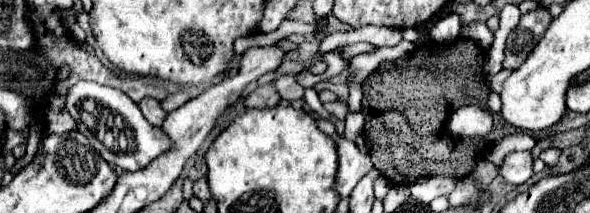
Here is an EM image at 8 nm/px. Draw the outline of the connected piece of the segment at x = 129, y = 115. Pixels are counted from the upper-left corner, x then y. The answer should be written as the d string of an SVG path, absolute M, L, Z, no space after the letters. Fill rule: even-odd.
M81 81L81 83L75 83L75 85L71 87L69 95L67 95L67 111L69 111L69 113L73 115L73 119L77 121L77 129L91 141L91 145L101 153L101 157L103 157L109 165L113 165L113 167L121 167L123 171L133 173L133 171L145 169L153 159L157 159L159 155L171 151L171 147L173 147L171 139L163 133L163 129L153 127L149 121L145 121L141 109L137 107L137 103L131 101L123 91L117 91L117 89L113 89L113 87L105 87L105 85L93 83L93 81ZM85 99L93 99L93 101L97 101L99 105L103 105L103 107L107 107L109 111L113 111L113 113L117 113L117 115L123 117L123 121L125 121L125 125L127 125L127 129L129 129L131 135L127 135L127 145L125 145L119 153L109 151L109 149L107 149L107 147L93 135L93 131L89 131L89 127L81 121L79 111L81 111L81 101L85 101Z

